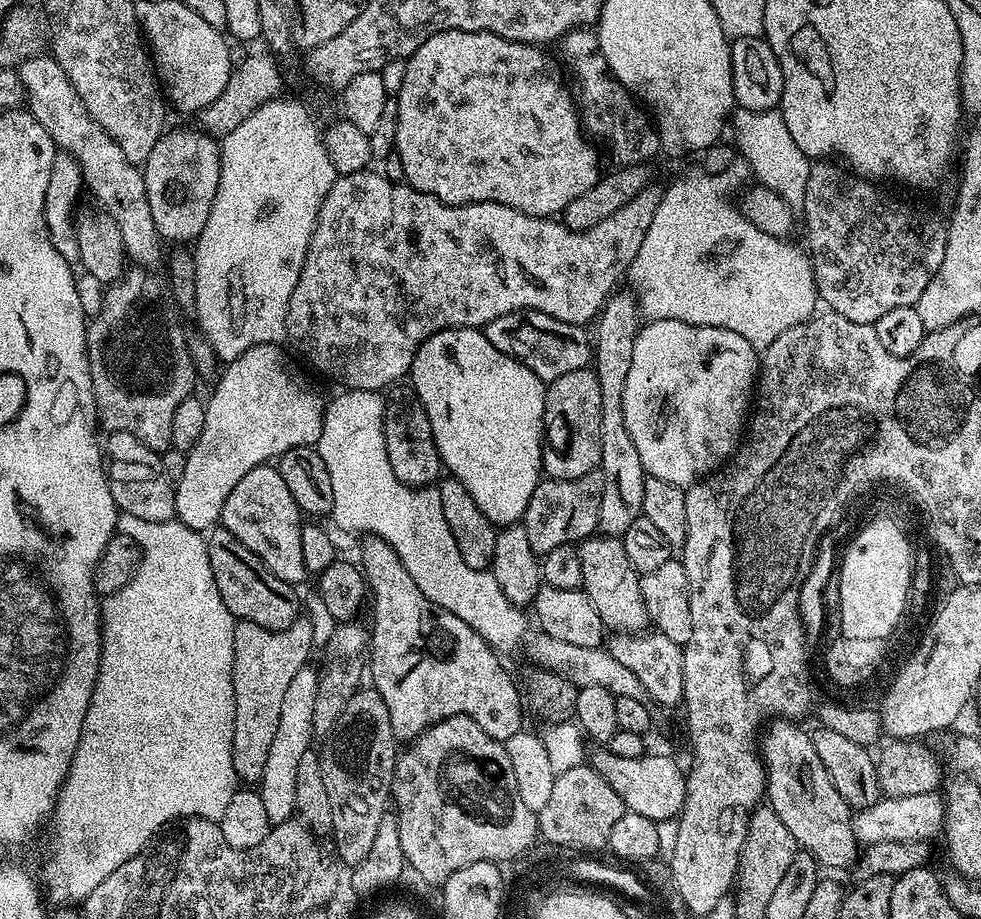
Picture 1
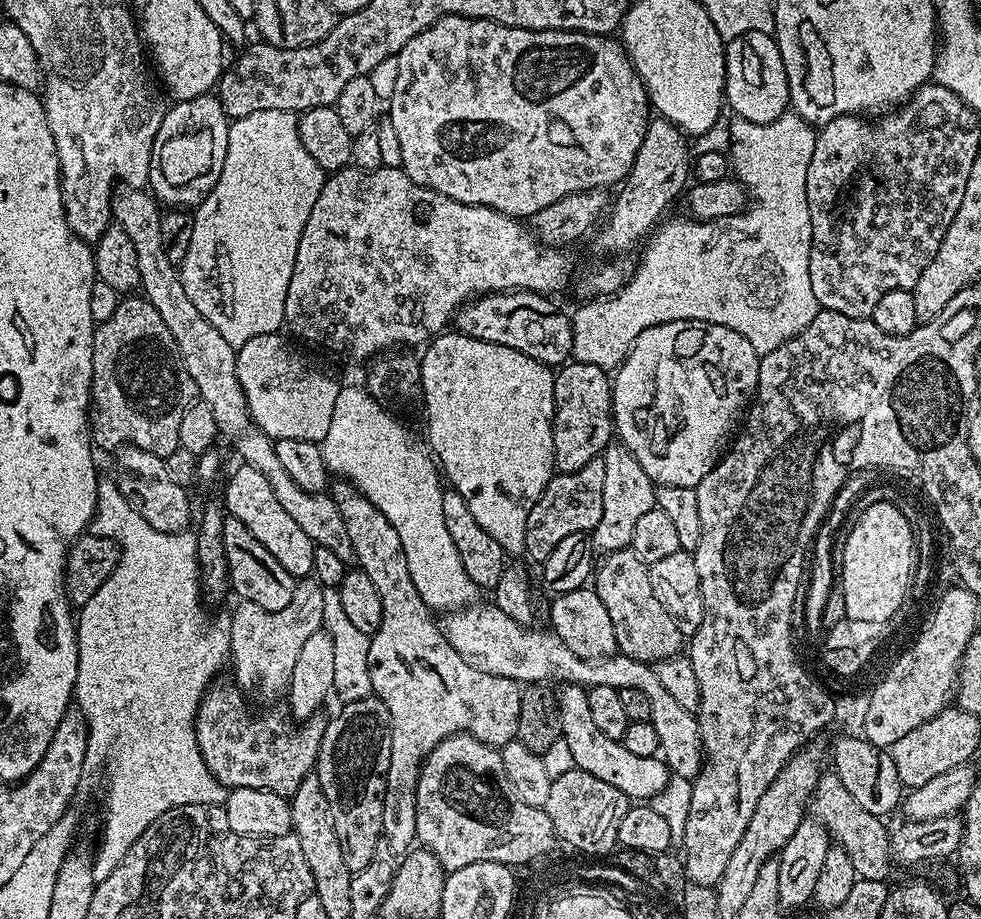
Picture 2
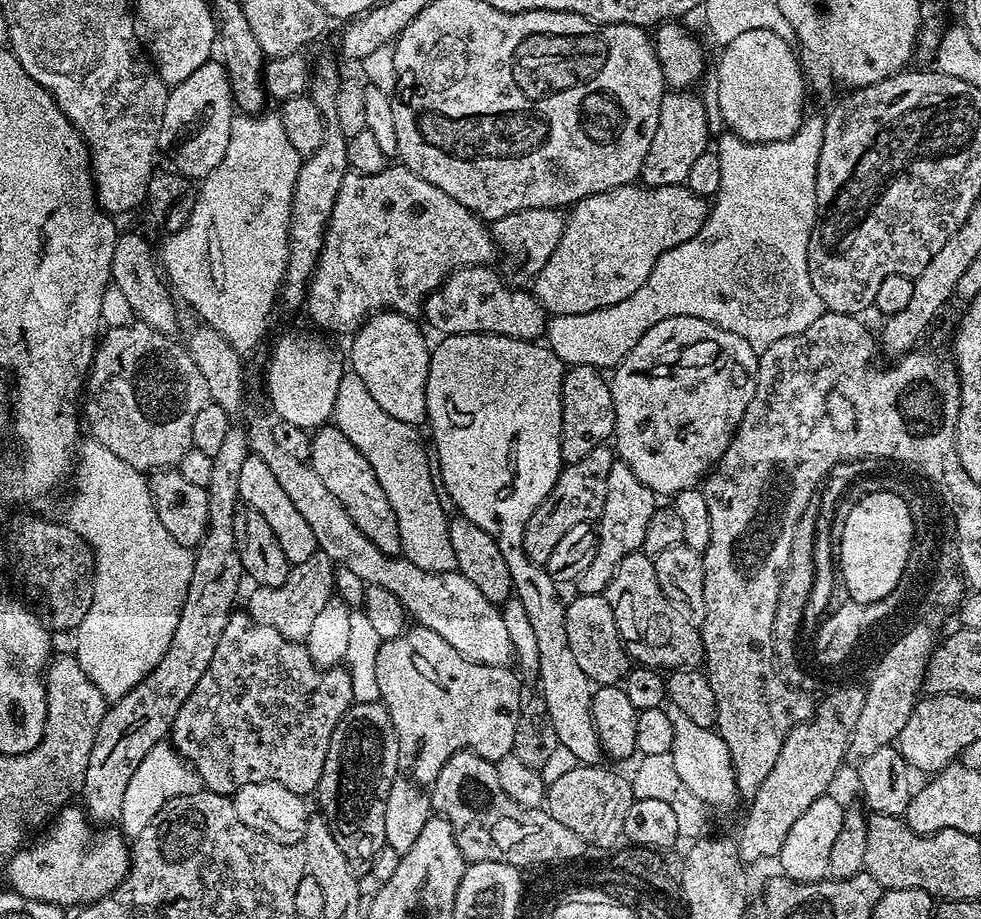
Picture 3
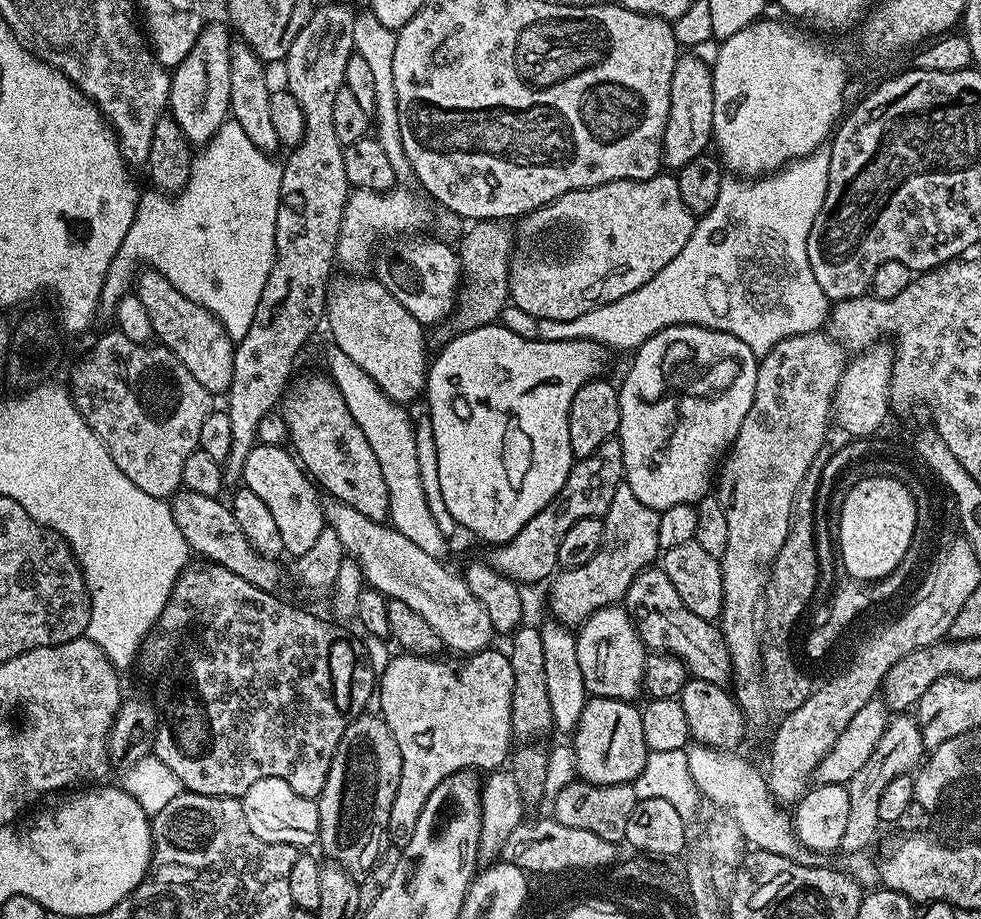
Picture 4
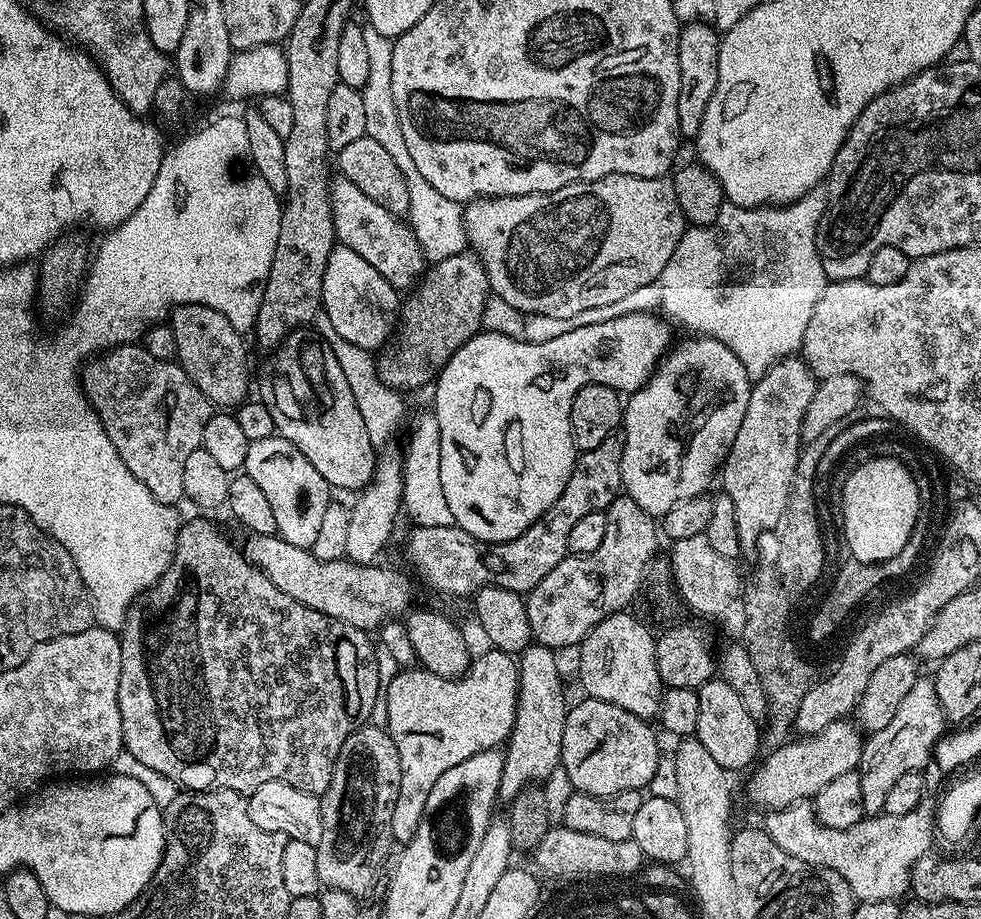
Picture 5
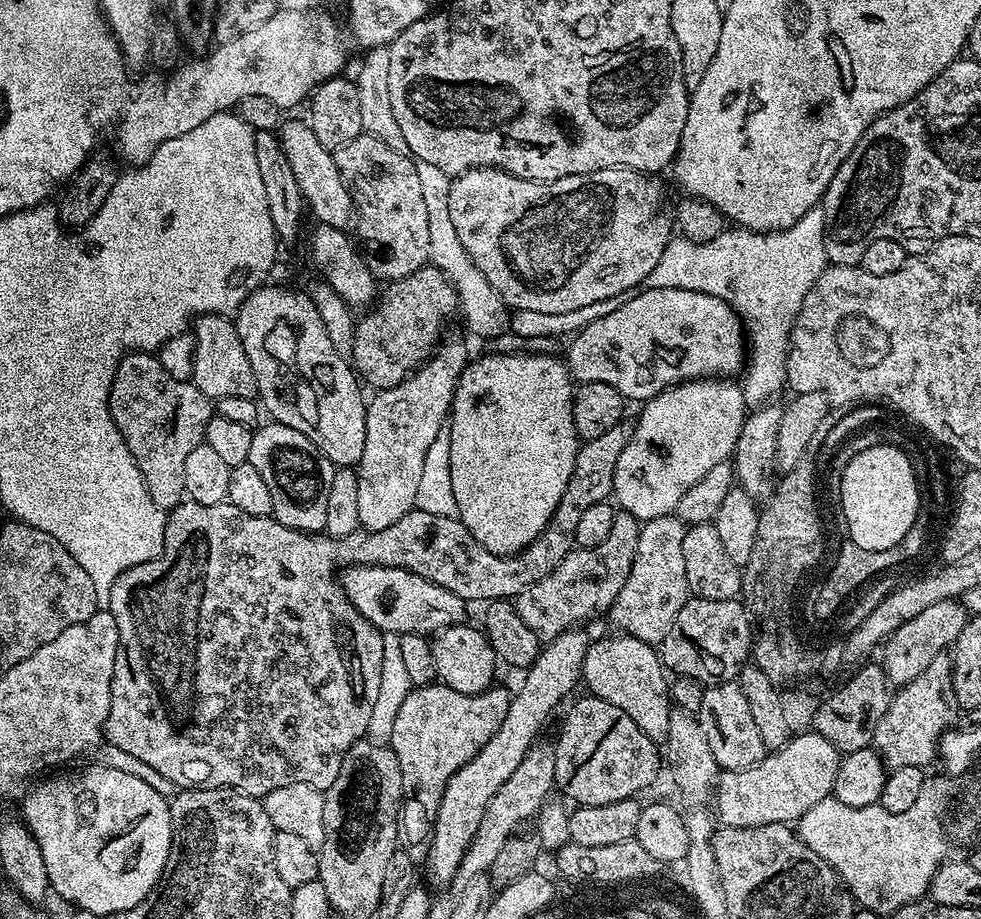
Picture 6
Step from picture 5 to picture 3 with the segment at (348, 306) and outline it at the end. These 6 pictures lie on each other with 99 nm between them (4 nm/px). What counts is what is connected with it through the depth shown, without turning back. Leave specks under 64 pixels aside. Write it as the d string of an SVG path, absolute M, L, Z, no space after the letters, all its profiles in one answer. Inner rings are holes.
M401 312L372 313L353 333L348 357L351 371L365 383L374 402L386 414L413 426L423 425L428 413L426 382L429 380L431 347L419 327L421 325L413 317Z

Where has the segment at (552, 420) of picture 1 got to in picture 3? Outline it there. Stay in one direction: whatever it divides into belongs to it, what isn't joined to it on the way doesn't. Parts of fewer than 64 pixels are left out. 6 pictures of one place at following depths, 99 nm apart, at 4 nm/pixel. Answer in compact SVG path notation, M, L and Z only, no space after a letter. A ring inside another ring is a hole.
M573 364L564 373L562 382L562 434L560 449L565 464L579 462L590 450L608 444L616 431L614 398L609 377L594 366Z

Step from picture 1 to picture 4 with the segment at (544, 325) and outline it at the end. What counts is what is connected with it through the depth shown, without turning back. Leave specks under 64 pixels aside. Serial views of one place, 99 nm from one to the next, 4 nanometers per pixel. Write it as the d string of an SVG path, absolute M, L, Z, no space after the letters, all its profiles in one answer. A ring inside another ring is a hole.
M408 238L404 245L400 248L400 256L396 256L393 258L389 264L380 264L376 268L375 275L378 277L379 282L393 295L394 298L398 300L409 311L410 314L414 316L418 320L420 324L423 326L429 326L429 324L436 324L439 320L447 321L449 317L452 315L452 310L456 306L456 293L460 291L460 281L462 279L462 273L460 271L460 258L455 247L452 248L448 244L443 244L440 240L416 240L420 238Z

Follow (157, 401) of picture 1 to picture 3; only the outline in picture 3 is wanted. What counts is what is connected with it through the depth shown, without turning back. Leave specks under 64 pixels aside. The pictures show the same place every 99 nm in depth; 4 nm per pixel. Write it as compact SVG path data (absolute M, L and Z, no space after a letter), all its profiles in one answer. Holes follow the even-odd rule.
M139 322L108 328L99 337L82 393L82 416L87 431L88 428L92 431L89 432L91 439L118 454L118 458L122 458L122 462L131 468L145 474L172 470L179 465L182 454L193 448L190 429L194 426L194 418L202 406L210 403L202 370L194 366L194 358L187 347L183 343L175 344L172 339L169 333L159 332Z

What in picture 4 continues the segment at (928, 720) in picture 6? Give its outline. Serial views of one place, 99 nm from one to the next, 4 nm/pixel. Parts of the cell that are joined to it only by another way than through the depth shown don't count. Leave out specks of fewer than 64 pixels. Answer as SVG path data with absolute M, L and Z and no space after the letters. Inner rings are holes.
M893 715L882 738L878 738L878 746L874 746L874 754L870 754L862 770L858 770L858 774L854 774L854 778L850 778L850 782L846 785L850 794L850 819L846 822L846 831L842 833L842 842L839 846L841 853L860 852L875 842L876 831L882 828L882 821L878 818L878 801L882 798L882 790L894 778L909 775L921 763L925 752L922 730L915 715Z

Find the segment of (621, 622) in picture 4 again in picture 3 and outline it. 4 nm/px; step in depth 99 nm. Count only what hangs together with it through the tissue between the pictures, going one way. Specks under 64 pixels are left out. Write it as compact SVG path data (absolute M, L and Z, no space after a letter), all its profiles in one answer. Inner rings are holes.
M576 594L573 597L573 600L569 599L564 606L566 610L566 639L570 641L570 651L574 653L579 668L585 672L586 678L592 680L593 685L619 685L630 667L630 657L628 651L624 649L623 640L620 639L620 631L614 622L614 610L610 606L607 595L585 596Z

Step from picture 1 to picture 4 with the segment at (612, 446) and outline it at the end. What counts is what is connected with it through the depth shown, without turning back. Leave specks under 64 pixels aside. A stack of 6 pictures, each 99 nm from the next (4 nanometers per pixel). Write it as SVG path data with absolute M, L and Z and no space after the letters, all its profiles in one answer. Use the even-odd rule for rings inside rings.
M627 482L620 484L618 490L614 490L614 498L603 514L604 537L594 558L582 566L557 571L547 585L551 619L576 630L586 622L586 618L590 618L590 614L619 605L630 590L630 582L634 582L636 575L649 567L655 561L652 559L655 556L657 559L661 551L658 546L659 517L657 509L646 506L646 502L638 502L634 490L630 490Z

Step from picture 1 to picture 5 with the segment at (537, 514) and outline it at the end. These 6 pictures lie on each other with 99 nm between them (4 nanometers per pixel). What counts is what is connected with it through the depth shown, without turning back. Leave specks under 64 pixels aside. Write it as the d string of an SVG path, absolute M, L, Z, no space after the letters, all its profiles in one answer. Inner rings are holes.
M612 435L594 446L594 450L586 450L576 457L576 465L570 474L570 482L566 482L566 490L558 494L558 502L546 510L528 527L521 536L513 540L507 540L501 544L487 544L485 540L474 538L466 534L466 530L455 526L426 526L413 527L412 533L408 536L408 556L420 567L420 572L425 580L434 588L441 588L448 596L475 597L481 588L501 588L502 590L514 590L521 594L527 594L569 556L570 534L574 525L591 512L602 512L609 508L614 498L622 492L622 454L624 453L624 442L619 435Z

